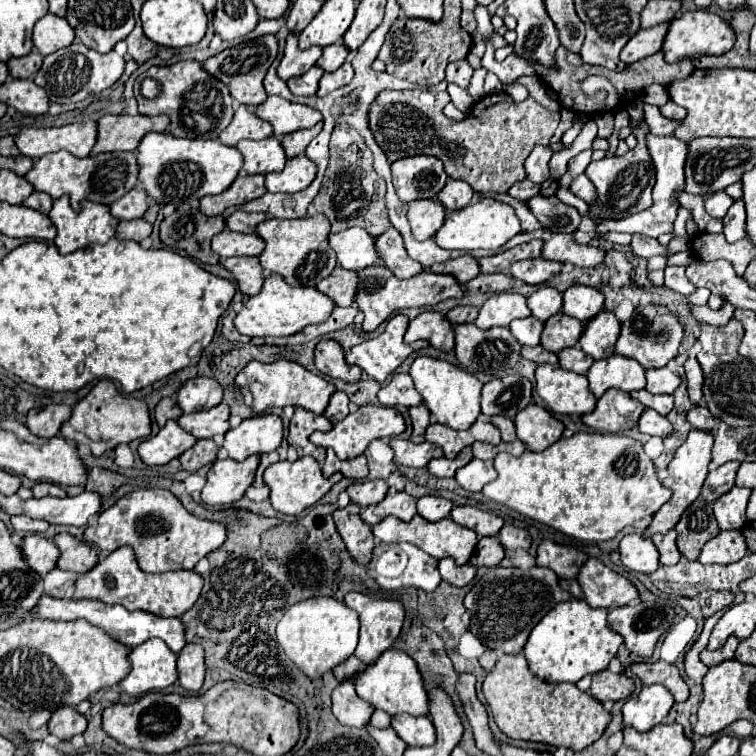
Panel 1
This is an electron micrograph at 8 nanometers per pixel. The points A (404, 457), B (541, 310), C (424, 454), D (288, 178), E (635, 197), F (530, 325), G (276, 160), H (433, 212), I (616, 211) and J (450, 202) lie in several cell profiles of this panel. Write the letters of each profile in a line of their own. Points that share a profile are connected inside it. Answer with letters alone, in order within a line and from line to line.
A C
B
D
E I
F
G
H
J

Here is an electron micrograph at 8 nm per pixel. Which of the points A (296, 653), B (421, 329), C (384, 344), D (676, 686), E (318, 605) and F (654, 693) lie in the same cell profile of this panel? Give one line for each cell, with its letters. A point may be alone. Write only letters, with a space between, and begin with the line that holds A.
A E
B
C
D
F

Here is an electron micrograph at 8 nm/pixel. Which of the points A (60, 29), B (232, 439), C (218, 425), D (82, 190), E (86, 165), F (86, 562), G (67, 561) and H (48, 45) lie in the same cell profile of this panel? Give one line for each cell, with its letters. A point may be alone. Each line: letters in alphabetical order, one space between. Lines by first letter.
A H
B
C
D E
F G

